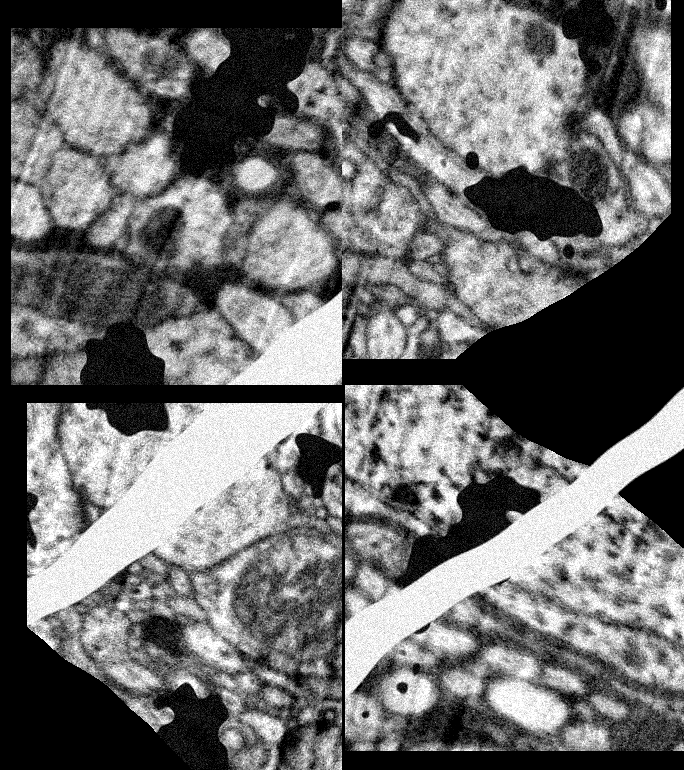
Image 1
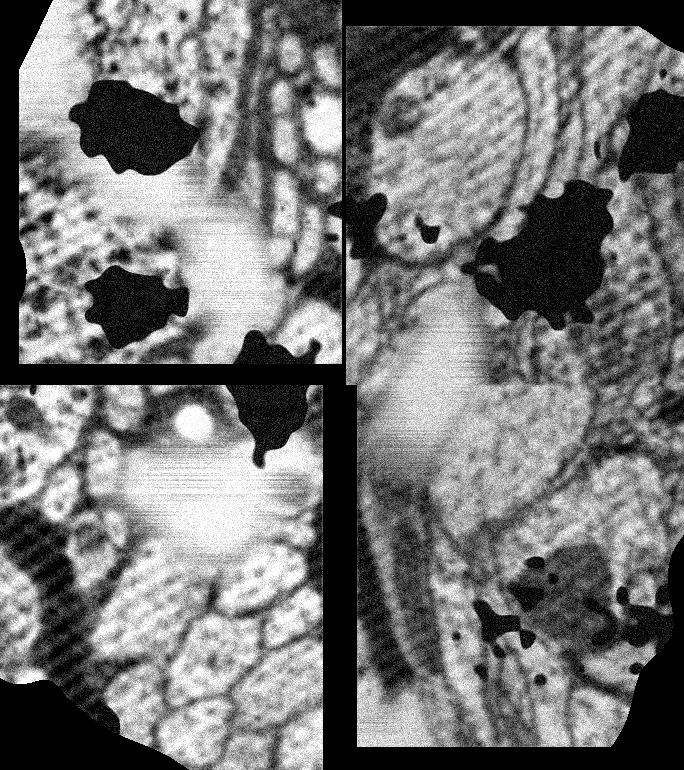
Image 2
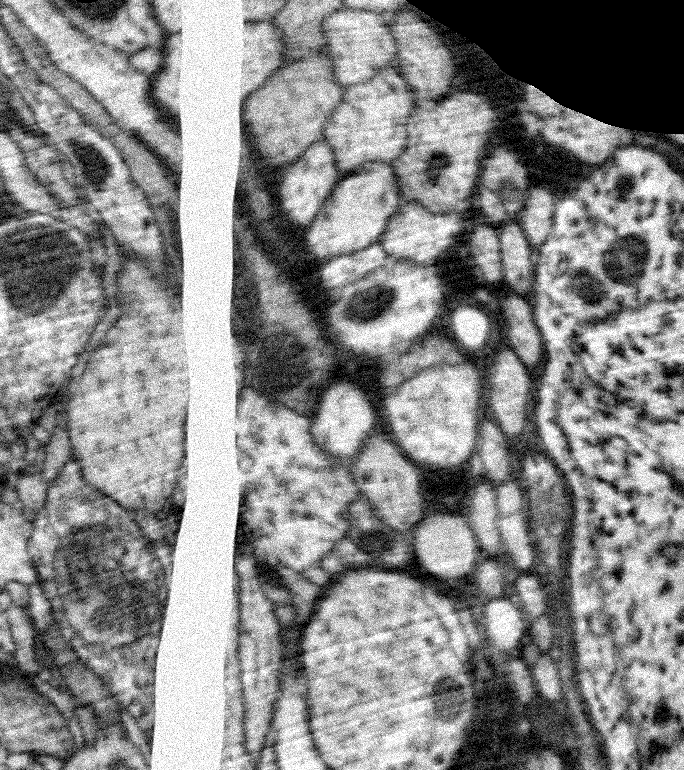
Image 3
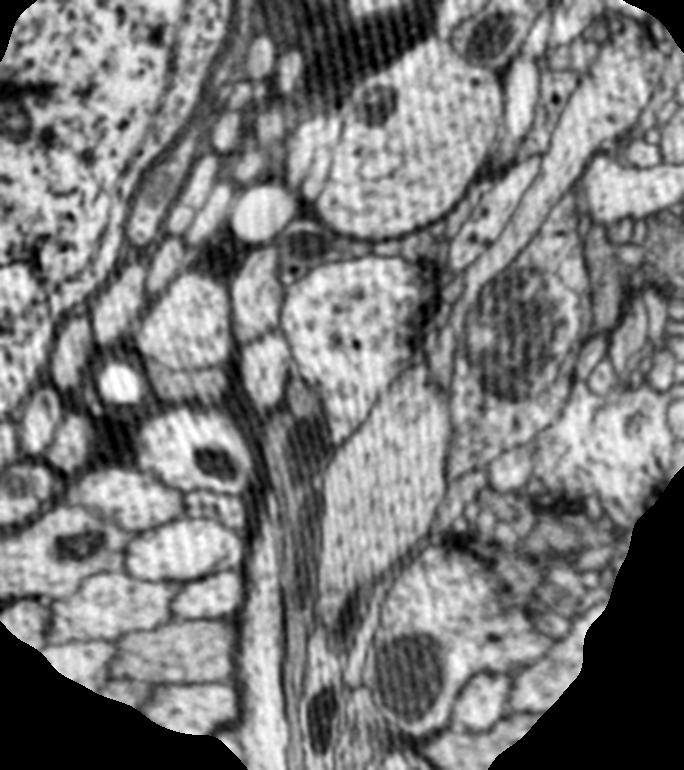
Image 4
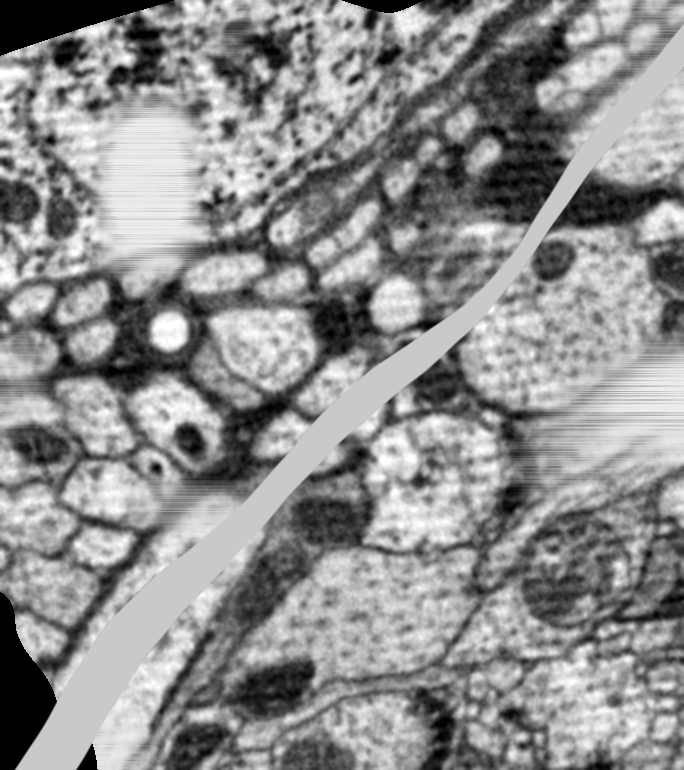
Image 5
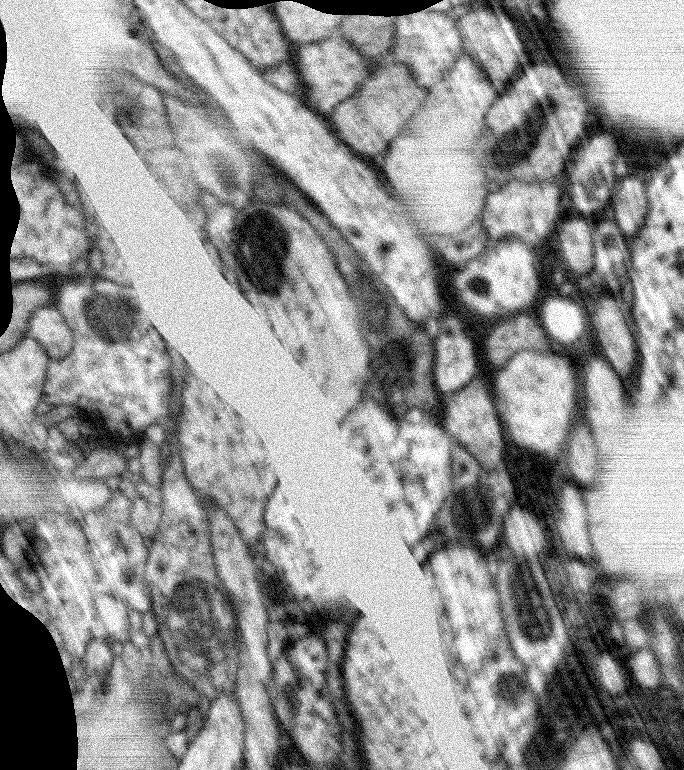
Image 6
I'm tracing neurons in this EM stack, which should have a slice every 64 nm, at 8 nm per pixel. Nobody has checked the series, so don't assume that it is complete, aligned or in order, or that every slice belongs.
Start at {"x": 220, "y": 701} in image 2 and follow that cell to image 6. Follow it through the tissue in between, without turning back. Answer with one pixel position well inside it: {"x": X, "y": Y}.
{"x": 431, "y": 42}

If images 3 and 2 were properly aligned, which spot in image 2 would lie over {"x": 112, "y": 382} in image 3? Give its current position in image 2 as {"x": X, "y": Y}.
{"x": 522, "y": 469}

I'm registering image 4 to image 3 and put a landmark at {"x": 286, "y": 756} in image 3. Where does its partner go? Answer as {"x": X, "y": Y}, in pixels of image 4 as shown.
{"x": 526, "y": 128}

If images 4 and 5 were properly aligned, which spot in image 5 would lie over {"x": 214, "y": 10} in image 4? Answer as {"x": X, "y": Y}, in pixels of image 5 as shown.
{"x": 447, "y": 61}

